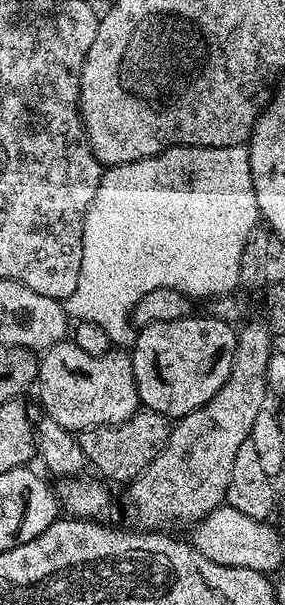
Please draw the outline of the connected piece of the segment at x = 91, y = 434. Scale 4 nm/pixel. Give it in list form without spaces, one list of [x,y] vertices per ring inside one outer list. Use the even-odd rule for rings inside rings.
[[[139,410],[119,424],[87,428],[77,437],[83,457],[91,460],[110,480],[135,480],[164,450],[170,437],[171,421],[149,410]]]

